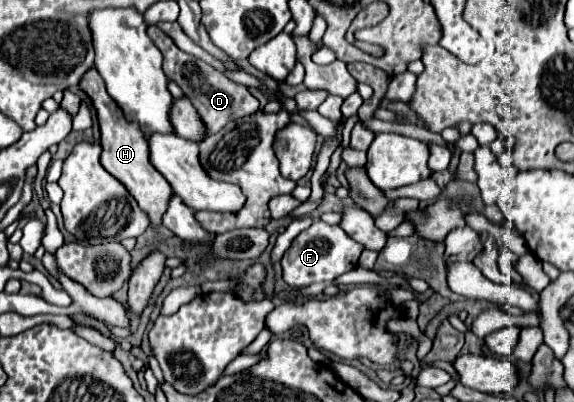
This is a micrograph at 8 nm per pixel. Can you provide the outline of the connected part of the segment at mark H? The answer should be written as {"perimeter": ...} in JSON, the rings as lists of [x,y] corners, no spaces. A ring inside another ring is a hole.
{"perimeter":[[[91,68],[89,72],[85,72],[85,78],[81,78],[81,90],[91,98],[91,104],[97,112],[97,120],[99,120],[99,132],[101,132],[101,164],[103,168],[107,168],[109,174],[113,174],[129,192],[131,196],[139,202],[139,206],[149,214],[151,218],[151,226],[159,226],[161,218],[167,210],[169,198],[173,196],[173,190],[169,186],[169,182],[153,168],[153,164],[149,162],[149,148],[147,148],[147,140],[139,128],[139,124],[133,124],[129,120],[125,120],[121,108],[117,106],[117,102],[111,100],[111,96],[105,90],[105,82],[101,80],[99,72],[95,68]]]}

